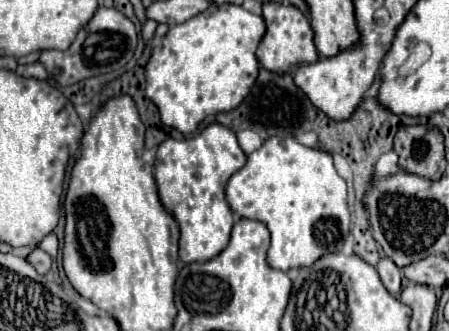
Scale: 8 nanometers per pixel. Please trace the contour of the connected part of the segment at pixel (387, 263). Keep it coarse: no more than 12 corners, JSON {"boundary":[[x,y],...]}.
{"boundary":[[382,257],[376,265],[388,293],[402,289],[402,271],[392,259]]}

